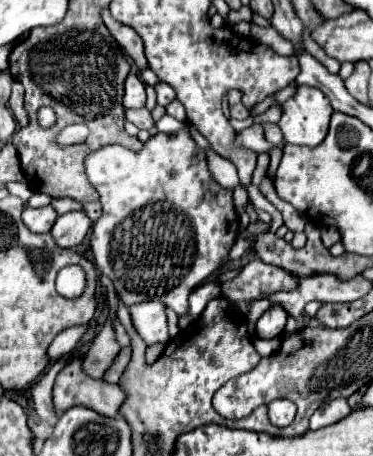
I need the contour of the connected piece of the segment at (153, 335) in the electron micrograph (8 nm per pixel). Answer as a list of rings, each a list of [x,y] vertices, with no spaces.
[[[142,302],[130,306],[130,314],[138,334],[150,346],[154,342],[168,342],[168,318],[162,302]]]

